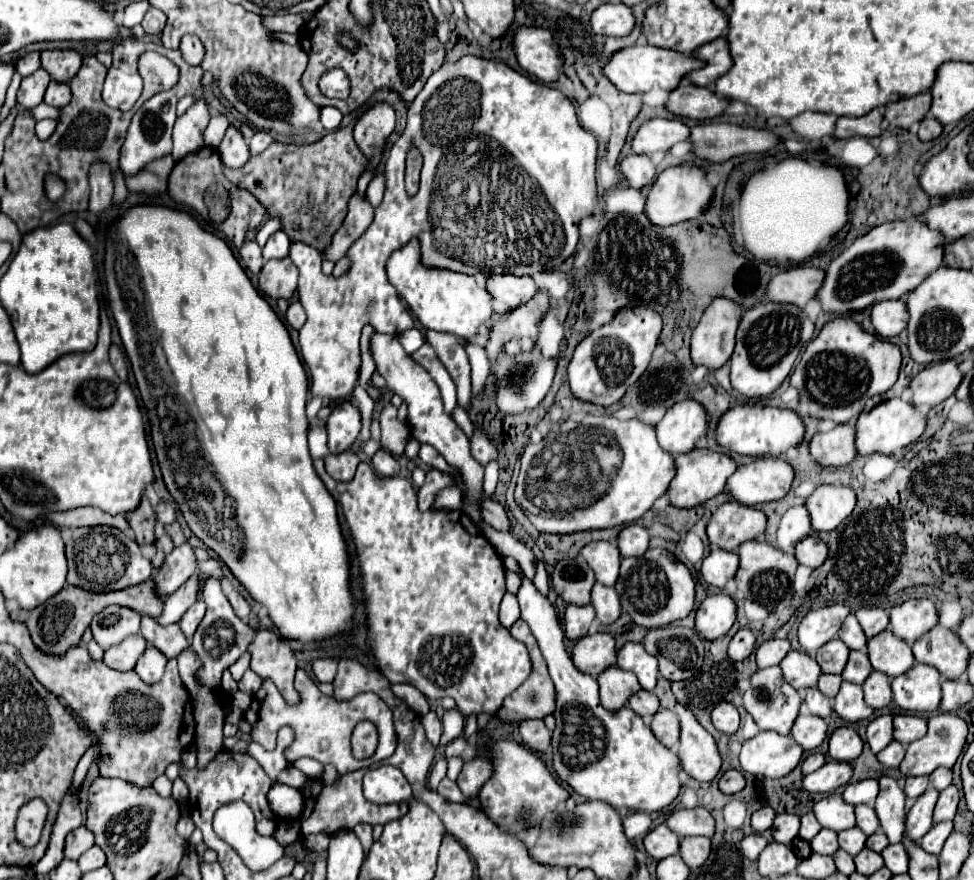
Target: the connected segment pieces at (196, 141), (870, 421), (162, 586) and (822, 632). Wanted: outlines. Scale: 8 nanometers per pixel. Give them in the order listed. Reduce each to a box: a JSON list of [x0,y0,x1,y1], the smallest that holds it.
[[172,96,210,160],[854,389,926,456],[154,542,198,596],[798,604,850,654]]

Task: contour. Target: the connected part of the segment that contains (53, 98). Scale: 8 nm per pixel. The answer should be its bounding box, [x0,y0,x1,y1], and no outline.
[44,82,72,108]

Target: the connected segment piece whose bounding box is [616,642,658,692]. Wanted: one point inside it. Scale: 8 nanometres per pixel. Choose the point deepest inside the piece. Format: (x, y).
(632, 656)

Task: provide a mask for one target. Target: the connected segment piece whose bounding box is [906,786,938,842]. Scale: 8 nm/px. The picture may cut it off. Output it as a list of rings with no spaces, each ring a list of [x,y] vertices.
[[[928,786],[926,794],[922,794],[916,804],[908,810],[906,814],[906,836],[910,836],[914,842],[918,842],[918,838],[922,838],[930,828],[932,828],[932,810],[936,804],[938,792]]]

